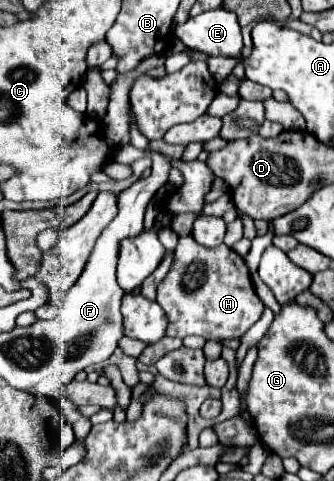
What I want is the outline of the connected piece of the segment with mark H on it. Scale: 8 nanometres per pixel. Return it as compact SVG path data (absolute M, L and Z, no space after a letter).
M191 235L181 237L175 249L175 263L157 287L157 303L163 307L169 327L167 337L199 335L205 339L239 339L263 315L263 303L257 297L249 269L241 255L231 247L201 247Z

